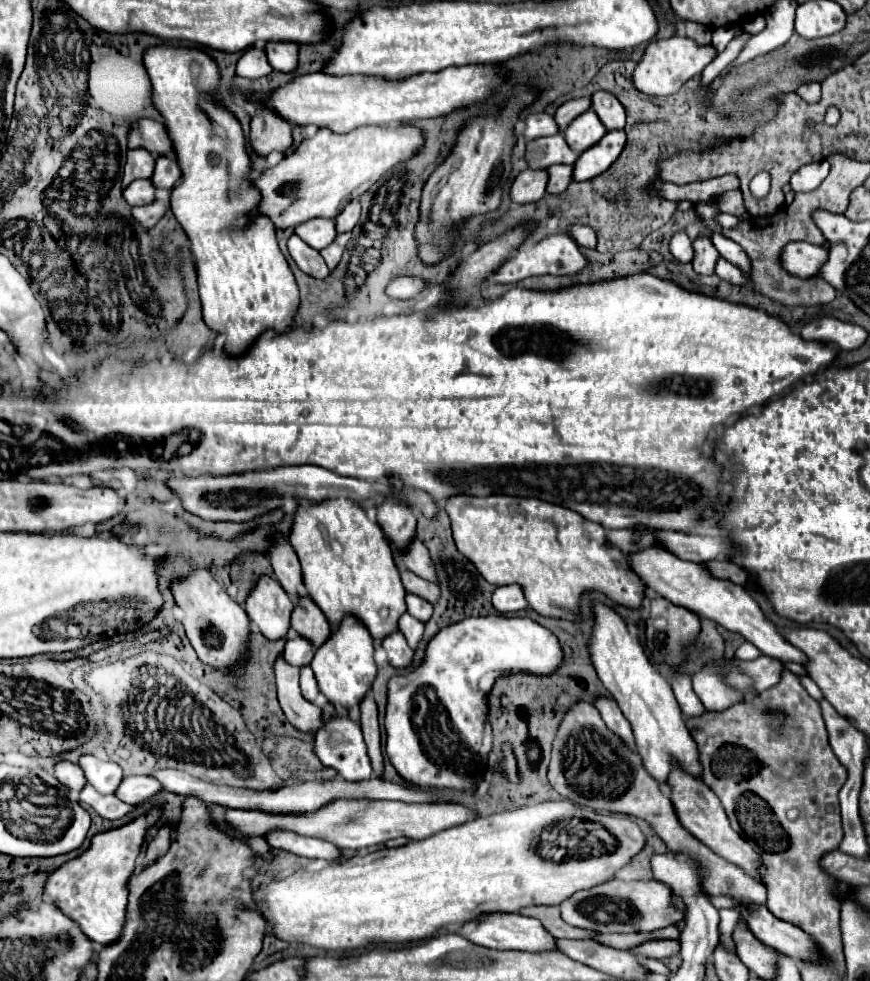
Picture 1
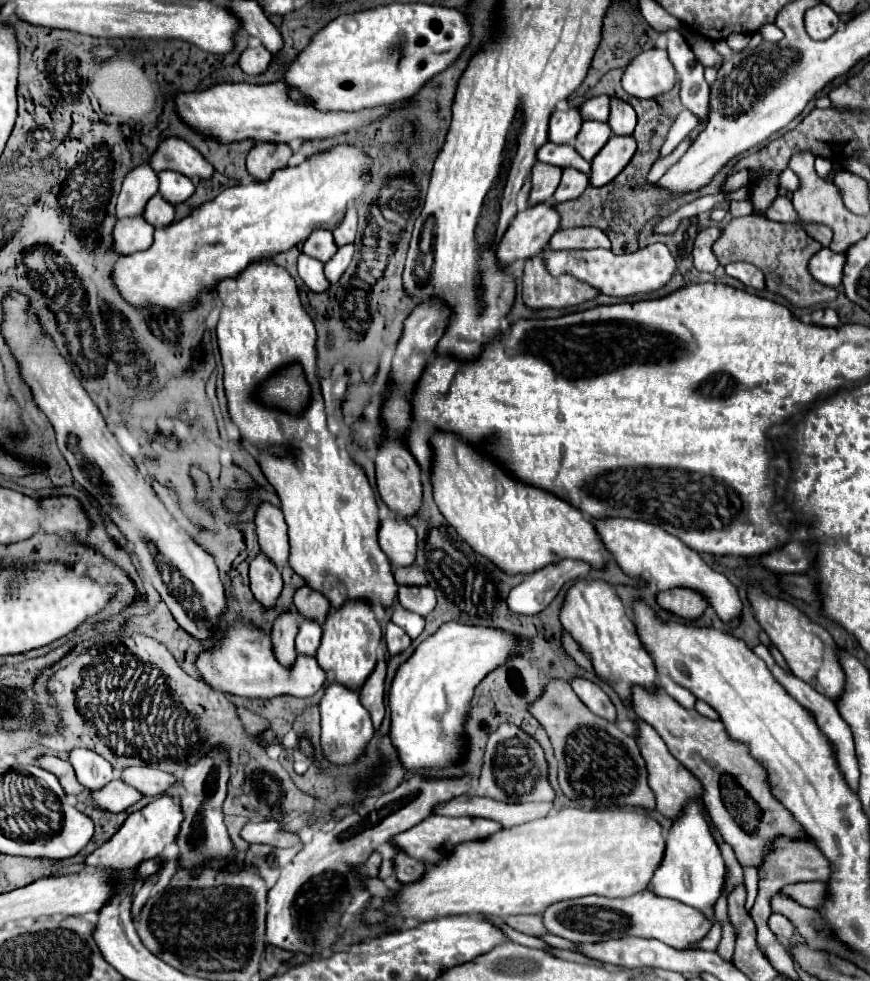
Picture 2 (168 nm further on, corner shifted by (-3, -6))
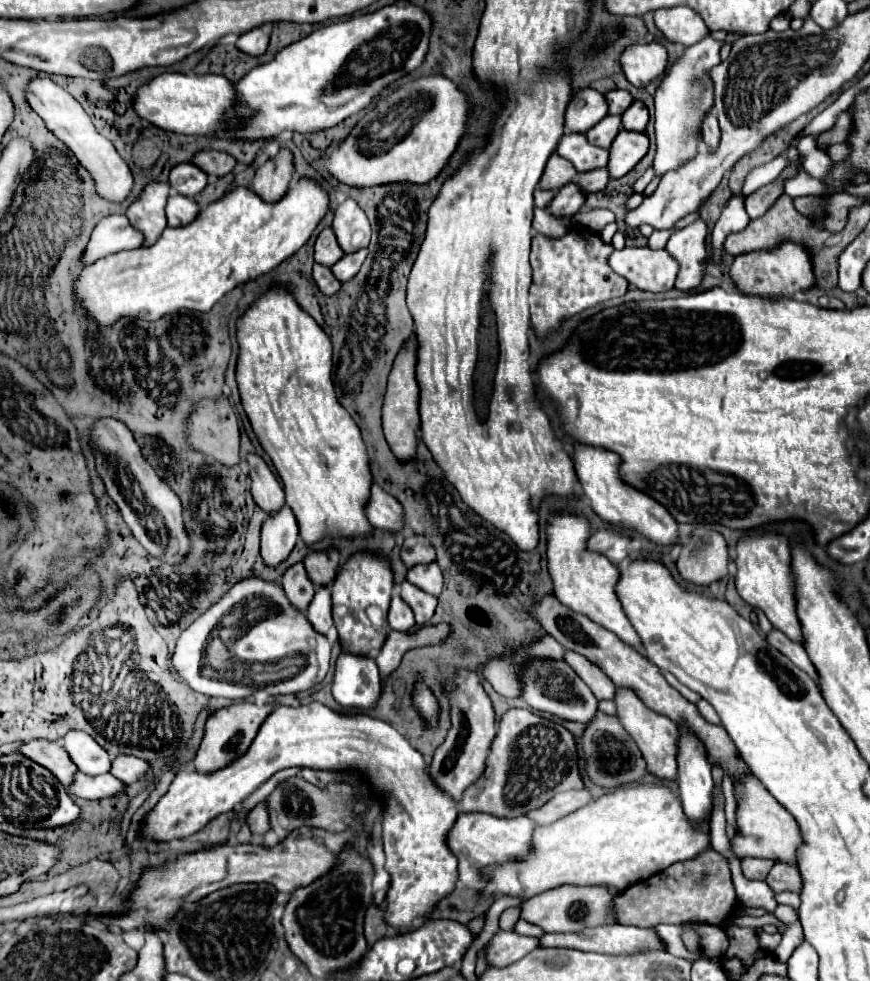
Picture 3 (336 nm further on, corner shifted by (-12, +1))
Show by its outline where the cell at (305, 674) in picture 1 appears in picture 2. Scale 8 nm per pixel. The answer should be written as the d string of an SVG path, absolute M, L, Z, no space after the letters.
M234 623L228 635L220 639L220 643L216 643L214 647L206 647L206 651L196 661L196 667L212 689L240 695L240 697L256 697L256 699L270 699L284 693L294 697L312 697L316 691L322 689L326 681L326 675L318 667L314 657L298 655L296 665L292 669L284 669L274 659L270 635L246 623Z

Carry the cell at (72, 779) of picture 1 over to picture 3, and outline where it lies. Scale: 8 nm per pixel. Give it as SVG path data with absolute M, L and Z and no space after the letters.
M31 740L19 746L19 752L27 756L29 760L45 766L63 786L69 786L73 780L73 774L77 772L77 766L71 762L69 754L63 746L49 740Z

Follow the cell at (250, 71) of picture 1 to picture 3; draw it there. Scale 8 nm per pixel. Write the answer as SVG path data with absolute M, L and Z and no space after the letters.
M253 28L245 34L241 34L239 40L235 42L235 46L241 52L247 52L251 56L261 56L267 50L267 44L269 44L269 36L263 28Z

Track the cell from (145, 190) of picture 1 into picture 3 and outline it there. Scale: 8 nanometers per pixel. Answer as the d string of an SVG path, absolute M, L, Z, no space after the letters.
M173 194L167 200L167 220L171 228L187 226L193 220L197 220L197 214L201 214L201 206L193 198L185 198L181 194Z

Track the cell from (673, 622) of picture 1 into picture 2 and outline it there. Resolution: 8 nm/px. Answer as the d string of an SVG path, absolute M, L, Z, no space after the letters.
M670 589L670 591L662 591L656 597L658 605L670 613L674 613L676 617L684 619L684 621L694 621L698 619L704 609L708 607L708 603L704 601L704 597L696 591L690 589Z

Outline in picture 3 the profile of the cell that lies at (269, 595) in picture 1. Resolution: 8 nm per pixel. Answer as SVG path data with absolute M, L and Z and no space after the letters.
M287 506L277 510L277 514L267 516L261 526L261 556L265 564L281 564L293 550L297 538L297 520Z

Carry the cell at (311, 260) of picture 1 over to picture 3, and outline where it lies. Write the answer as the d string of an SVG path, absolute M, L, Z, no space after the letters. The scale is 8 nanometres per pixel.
M313 264L313 280L325 296L333 296L341 288L341 282L333 276L333 272L321 264Z

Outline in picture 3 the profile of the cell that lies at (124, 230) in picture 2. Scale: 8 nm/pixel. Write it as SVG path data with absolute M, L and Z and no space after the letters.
M111 214L105 216L91 232L91 240L87 242L87 248L81 256L83 264L93 264L95 260L129 250L129 248L139 248L143 244L143 236L139 230L135 230L127 216L123 214Z

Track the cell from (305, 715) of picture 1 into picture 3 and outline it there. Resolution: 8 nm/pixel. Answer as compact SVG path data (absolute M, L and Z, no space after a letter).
M299 562L297 566L291 566L285 574L283 574L283 580L281 580L285 592L287 592L287 598L289 602L299 610L307 610L313 594L315 594L315 586L313 582L309 582L309 576L307 576L307 570L303 566L303 562Z

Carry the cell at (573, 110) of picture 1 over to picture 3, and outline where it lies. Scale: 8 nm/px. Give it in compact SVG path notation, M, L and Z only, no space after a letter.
M611 90L605 96L609 100L609 114L623 114L633 104L633 96L627 90Z

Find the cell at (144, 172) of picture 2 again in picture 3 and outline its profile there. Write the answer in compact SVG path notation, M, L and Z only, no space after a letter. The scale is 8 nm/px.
M151 182L145 186L139 200L135 200L127 208L129 222L141 230L145 242L143 246L153 246L161 232L167 228L165 218L165 202L169 198L169 184L163 182Z

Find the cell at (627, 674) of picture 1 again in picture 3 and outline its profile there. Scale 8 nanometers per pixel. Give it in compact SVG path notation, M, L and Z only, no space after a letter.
M553 512L547 520L545 534L547 534L547 570L553 582L553 592L561 604L567 608L589 616L593 622L605 626L607 630L615 632L625 644L637 648L641 644L637 632L633 630L631 622L623 614L621 602L615 594L615 584L619 578L619 570L605 558L603 554L587 550L587 540L593 528L589 518L571 512Z

